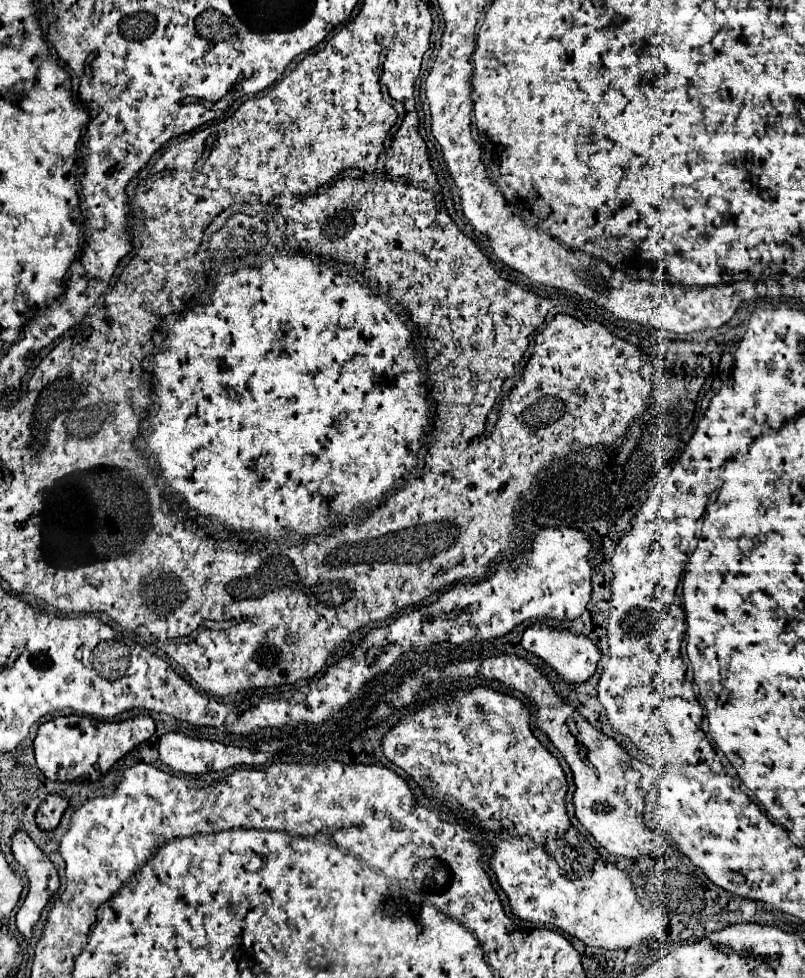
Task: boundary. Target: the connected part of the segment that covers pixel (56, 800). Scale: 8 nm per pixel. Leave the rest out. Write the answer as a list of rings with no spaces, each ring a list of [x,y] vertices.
[[[50,796],[48,800],[44,800],[44,804],[40,804],[38,812],[36,812],[36,824],[40,830],[54,830],[60,824],[60,816],[66,810],[68,800],[60,798],[60,796]]]

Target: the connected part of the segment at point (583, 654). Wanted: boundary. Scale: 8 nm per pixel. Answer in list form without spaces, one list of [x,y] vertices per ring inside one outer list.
[[[530,626],[522,636],[522,648],[526,652],[532,652],[534,656],[542,658],[548,668],[552,668],[566,684],[578,686],[586,682],[594,672],[596,664],[600,660],[600,652],[594,646],[594,642],[582,634],[572,634],[568,630],[554,630],[548,626]]]

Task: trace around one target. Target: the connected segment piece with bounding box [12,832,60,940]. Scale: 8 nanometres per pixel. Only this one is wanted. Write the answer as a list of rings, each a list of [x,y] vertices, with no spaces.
[[[16,832],[16,834],[12,836],[12,854],[14,854],[18,866],[22,866],[24,874],[26,874],[26,878],[28,878],[28,882],[30,882],[30,884],[28,884],[28,896],[26,896],[22,908],[20,908],[18,914],[16,914],[16,926],[18,926],[20,934],[22,934],[26,940],[30,940],[30,938],[32,938],[32,932],[34,932],[34,926],[36,926],[38,920],[40,920],[42,910],[48,906],[48,902],[50,902],[52,894],[58,890],[60,882],[58,882],[58,874],[56,874],[54,864],[52,864],[52,862],[48,860],[48,856],[44,856],[44,852],[28,838],[26,832]]]

